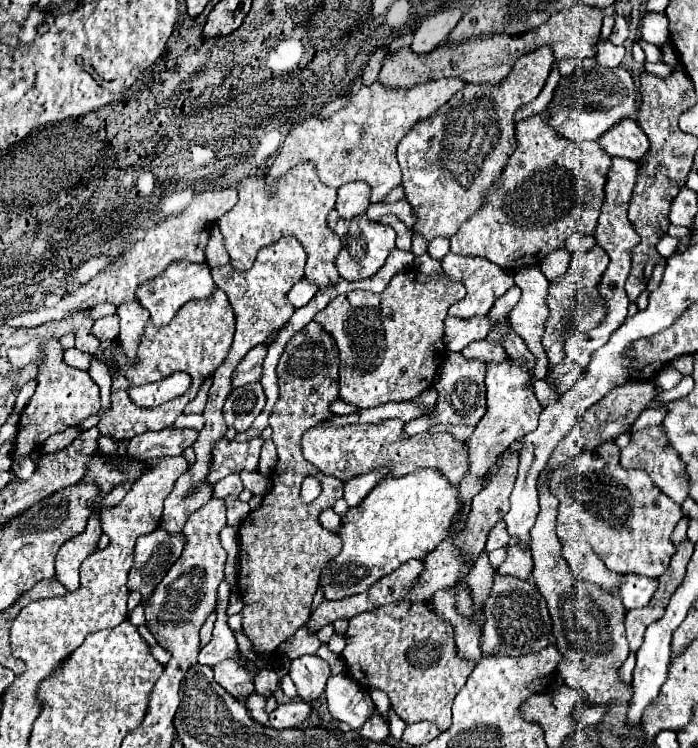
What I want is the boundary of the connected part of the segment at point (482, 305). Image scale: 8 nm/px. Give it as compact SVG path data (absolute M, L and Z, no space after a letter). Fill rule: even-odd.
M448 253L444 259L442 259L442 269L444 273L450 277L450 279L456 279L460 283L464 283L466 287L466 297L458 303L454 303L448 311L448 315L452 317L460 317L460 319L472 319L472 317L482 317L482 315L488 315L490 307L494 305L494 299L502 297L506 289L514 287L514 275L494 263L490 263L488 259L482 259L482 257L460 257L460 255L454 255L454 253Z

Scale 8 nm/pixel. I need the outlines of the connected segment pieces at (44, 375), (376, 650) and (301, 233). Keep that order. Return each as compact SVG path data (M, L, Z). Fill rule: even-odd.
M48 339L46 345L42 347L40 341L30 341L22 347L10 347L8 349L8 361L12 367L26 367L34 363L38 367L38 389L26 409L20 415L20 427L18 427L18 437L14 445L12 459L20 461L28 457L32 451L40 449L44 441L54 435L64 431L70 425L78 425L82 419L100 413L100 387L94 383L94 379L76 367L70 367L62 359L64 349L58 339Z
M398 603L398 605L386 605L372 613L360 613L350 619L348 631L344 633L346 647L342 651L342 659L346 665L348 675L358 681L366 689L380 689L390 687L396 693L386 693L392 701L392 707L400 719L406 723L418 723L418 721L434 721L440 731L446 731L452 723L452 703L454 695L462 689L462 683L470 677L470 671L474 669L474 663L468 663L466 659L460 659L456 655L452 625L444 619L440 619L426 603Z
M310 161L292 167L278 183L278 187L280 193L268 199L264 179L248 177L238 185L238 203L218 221L218 227L224 235L224 247L230 255L230 265L234 267L234 271L248 271L260 247L270 245L272 241L280 239L280 235L294 235L308 253L308 283L316 285L318 291L336 287L336 283L340 283L342 279L338 277L334 257L338 257L342 243L340 237L328 227L328 213L336 203L336 189L320 181L316 165Z

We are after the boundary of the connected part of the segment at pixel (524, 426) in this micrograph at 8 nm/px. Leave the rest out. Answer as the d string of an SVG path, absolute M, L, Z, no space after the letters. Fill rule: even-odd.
M508 359L504 363L490 363L488 365L488 373L486 373L486 397L488 397L488 409L486 415L482 417L482 421L476 425L472 437L468 439L468 451L470 451L470 475L464 477L464 481L460 483L460 495L462 495L462 517L454 523L454 533L460 531L464 527L464 519L466 513L470 511L470 501L472 497L482 489L482 475L486 475L490 471L490 467L494 465L496 457L506 451L514 441L522 439L524 435L528 435L530 431L534 431L538 427L538 417L542 413L542 405L538 403L532 383L530 383L530 373L526 369L522 369L520 365L516 365L516 361Z

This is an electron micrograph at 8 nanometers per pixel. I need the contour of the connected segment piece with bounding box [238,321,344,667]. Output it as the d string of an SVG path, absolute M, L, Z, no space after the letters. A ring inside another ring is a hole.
M310 321L284 347L276 369L280 399L270 415L278 465L272 473L272 489L264 495L260 509L242 521L242 529L238 531L242 551L238 591L244 601L244 633L252 641L254 651L260 653L258 657L266 659L270 667L280 663L276 649L310 619L310 605L320 581L320 571L342 549L340 535L326 531L318 523L318 515L342 497L344 483L336 477L322 475L300 451L302 435L310 427L334 417L330 405L338 399L338 367L338 347L332 335L316 321ZM306 475L314 475L322 483L322 497L312 505L300 501L300 483Z

